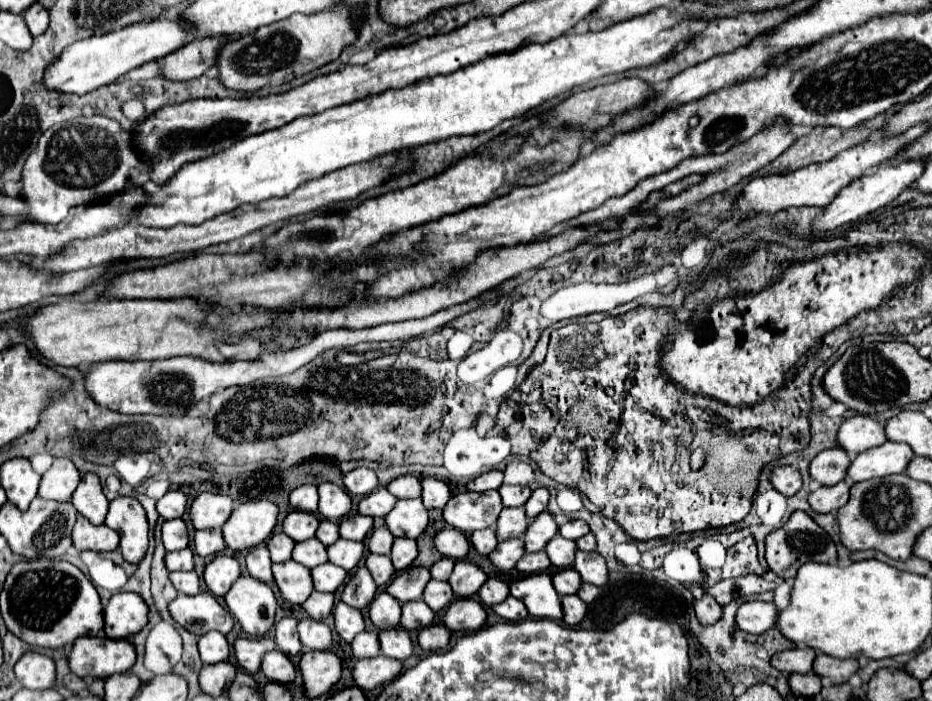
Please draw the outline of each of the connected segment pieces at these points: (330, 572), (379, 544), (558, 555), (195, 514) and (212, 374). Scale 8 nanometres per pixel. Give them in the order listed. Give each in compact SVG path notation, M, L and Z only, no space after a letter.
M324 563L324 565L318 565L316 569L310 571L312 573L312 585L316 591L324 591L324 593L334 593L344 577L346 577L346 571L332 565L332 563Z
M378 527L372 531L370 539L368 539L368 551L376 553L376 555L390 555L390 547L392 547L392 533L388 533L386 527Z
M556 535L556 537L550 539L550 543L546 545L544 551L546 551L546 555L548 555L548 559L552 561L554 567L564 569L564 567L572 567L572 557L576 553L576 543Z
M200 493L190 505L194 529L220 529L234 509L234 501L220 493Z
M506 283L494 287L488 297L476 297L472 301L466 301L462 305L438 311L434 315L422 317L422 319L410 319L402 323L386 323L370 329L326 329L316 333L308 343L292 349L276 349L266 351L254 361L226 361L226 363L210 363L200 357L180 355L160 361L104 361L90 365L86 373L86 393L102 407L112 409L116 413L150 413L150 415L170 415L180 409L188 409L194 403L198 403L202 397L210 397L216 391L222 391L232 385L246 385L254 383L264 377L280 377L288 375L302 365L316 359L320 353L328 349L346 349L354 347L358 343L374 343L374 341L408 341L416 339L428 331L434 331L438 327L444 327L452 319L470 313L476 307L492 307L502 295L506 293Z

